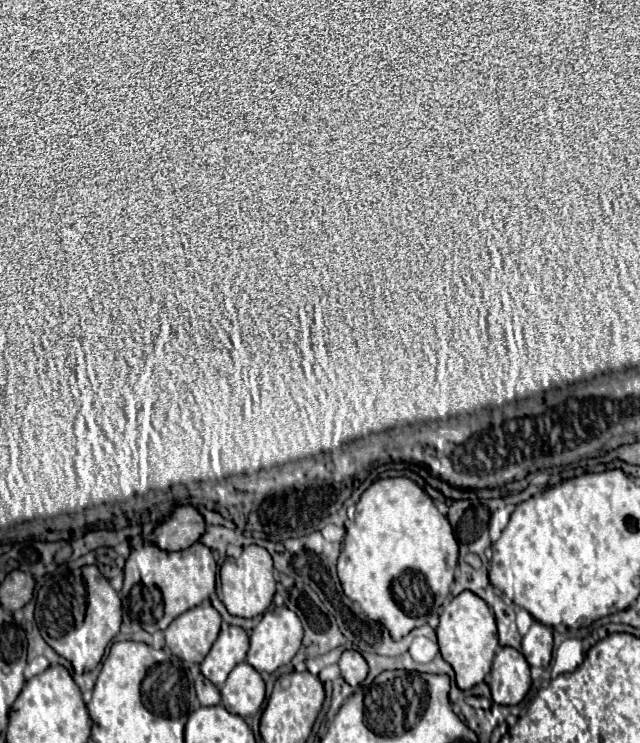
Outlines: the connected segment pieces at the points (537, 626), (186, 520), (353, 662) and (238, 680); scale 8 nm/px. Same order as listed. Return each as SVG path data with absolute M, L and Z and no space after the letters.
M534 622L522 638L524 658L534 668L548 668L552 658L552 630L540 622Z
M178 506L172 516L162 522L152 540L162 550L186 550L206 532L206 520L194 506Z
M346 650L338 662L340 670L342 670L342 678L350 684L350 686L358 686L360 682L364 682L364 678L368 676L368 664L362 658L360 652L354 650Z
M246 662L238 664L222 686L222 706L236 716L254 716L264 702L264 680Z

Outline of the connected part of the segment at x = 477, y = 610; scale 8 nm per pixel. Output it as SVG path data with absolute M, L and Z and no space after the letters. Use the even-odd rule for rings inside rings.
M472 592L458 594L440 614L440 624L436 628L438 646L442 658L454 668L456 684L460 690L470 690L472 686L484 682L486 674L492 668L492 658L498 648L498 632L494 622L494 612L488 604Z

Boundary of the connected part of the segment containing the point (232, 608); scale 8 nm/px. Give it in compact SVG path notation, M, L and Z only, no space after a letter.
M246 546L238 558L226 558L220 567L220 582L222 602L232 616L256 618L264 614L266 608L272 604L274 590L276 590L274 568L268 550L260 546Z

